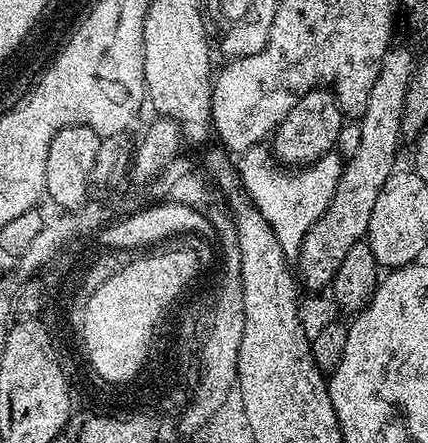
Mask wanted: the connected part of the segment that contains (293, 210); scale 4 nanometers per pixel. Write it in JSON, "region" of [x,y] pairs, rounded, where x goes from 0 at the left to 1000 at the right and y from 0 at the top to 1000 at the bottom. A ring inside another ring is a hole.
{"region":[[[603,325],[565,348],[556,357],[558,372],[554,363],[554,391],[586,460],[610,476],[610,485],[638,512],[673,582],[689,585],[696,582],[713,530],[741,503],[741,494],[759,485],[787,431],[787,413],[801,391],[806,363],[790,343],[776,341],[741,359],[729,372],[692,379],[692,391],[668,391],[661,384],[668,379],[645,361],[636,339],[614,334],[619,332],[612,325]]]}

